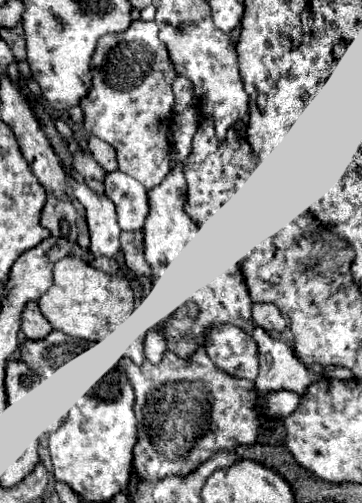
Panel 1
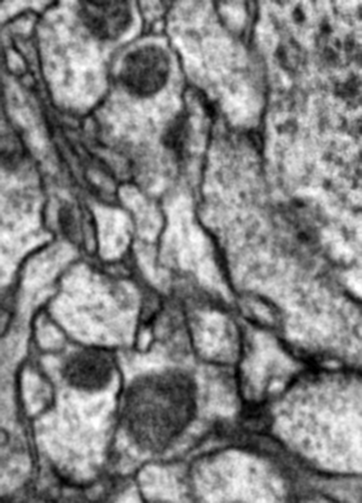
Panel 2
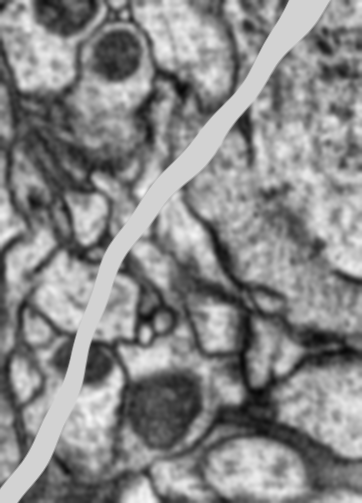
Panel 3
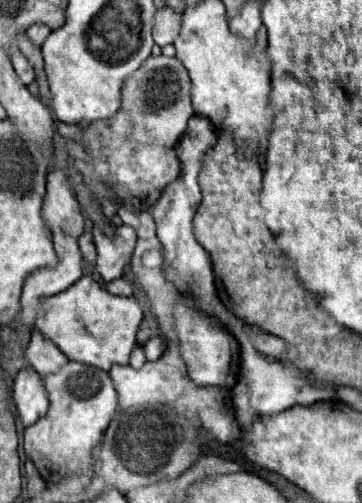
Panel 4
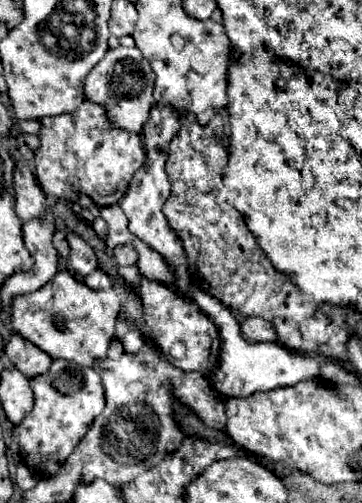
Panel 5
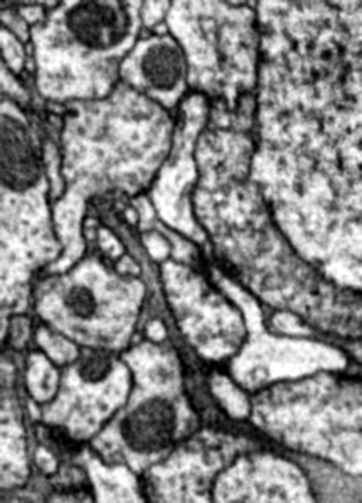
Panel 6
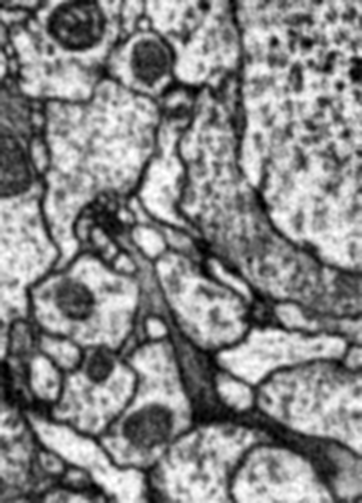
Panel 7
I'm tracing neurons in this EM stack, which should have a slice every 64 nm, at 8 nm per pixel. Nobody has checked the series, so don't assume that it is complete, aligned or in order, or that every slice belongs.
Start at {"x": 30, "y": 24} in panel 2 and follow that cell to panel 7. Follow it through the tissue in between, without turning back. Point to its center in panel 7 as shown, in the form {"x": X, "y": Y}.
{"x": 10, "y": 17}

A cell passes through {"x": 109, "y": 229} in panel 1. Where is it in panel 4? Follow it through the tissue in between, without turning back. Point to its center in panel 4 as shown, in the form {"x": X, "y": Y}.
{"x": 115, "y": 252}

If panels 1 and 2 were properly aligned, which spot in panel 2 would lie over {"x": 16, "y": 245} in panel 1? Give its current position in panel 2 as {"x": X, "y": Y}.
{"x": 19, "y": 248}

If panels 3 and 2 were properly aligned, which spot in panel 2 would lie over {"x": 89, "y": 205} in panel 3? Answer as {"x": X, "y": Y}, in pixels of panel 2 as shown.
{"x": 115, "y": 220}

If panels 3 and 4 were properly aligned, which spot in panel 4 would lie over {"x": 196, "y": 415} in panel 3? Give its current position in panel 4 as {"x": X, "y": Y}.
{"x": 180, "y": 447}

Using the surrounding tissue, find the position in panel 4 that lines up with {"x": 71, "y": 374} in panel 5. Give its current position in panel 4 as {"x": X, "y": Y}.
{"x": 89, "y": 378}

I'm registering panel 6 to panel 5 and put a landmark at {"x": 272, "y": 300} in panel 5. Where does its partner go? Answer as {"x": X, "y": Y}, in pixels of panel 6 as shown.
{"x": 298, "y": 291}

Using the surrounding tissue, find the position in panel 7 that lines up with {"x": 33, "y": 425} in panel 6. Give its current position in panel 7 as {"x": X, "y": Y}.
{"x": 38, "y": 429}

